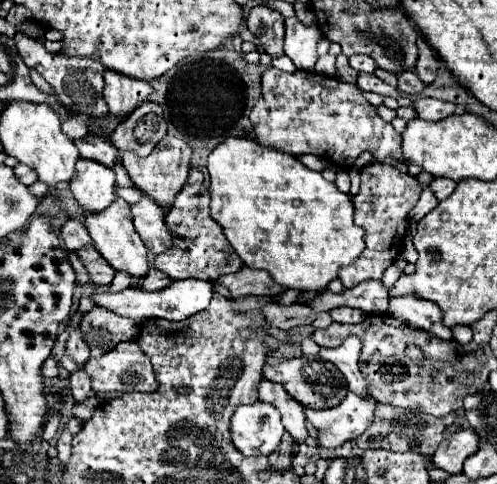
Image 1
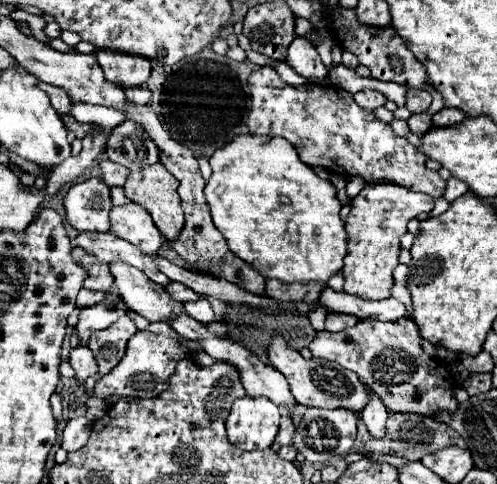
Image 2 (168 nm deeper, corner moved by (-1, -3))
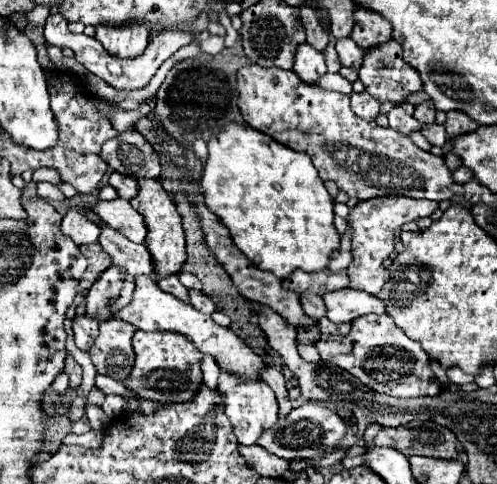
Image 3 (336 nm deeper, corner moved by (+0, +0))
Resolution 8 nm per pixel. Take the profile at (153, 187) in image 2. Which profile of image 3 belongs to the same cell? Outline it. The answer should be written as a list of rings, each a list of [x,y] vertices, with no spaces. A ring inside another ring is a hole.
[[[158,179],[154,181],[138,181],[140,183],[140,191],[134,197],[132,207],[144,217],[148,235],[146,235],[146,249],[152,257],[154,263],[154,273],[158,279],[170,277],[170,275],[178,275],[184,261],[186,261],[186,245],[184,245],[184,229],[182,229],[182,219],[178,217],[174,199],[162,189],[162,183]]]

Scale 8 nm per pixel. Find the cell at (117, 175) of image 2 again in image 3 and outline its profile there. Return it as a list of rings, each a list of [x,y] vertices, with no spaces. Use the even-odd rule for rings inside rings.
[[[112,173],[110,175],[110,185],[118,191],[118,195],[126,201],[130,201],[136,193],[138,193],[138,181],[132,177],[122,177],[120,173]]]

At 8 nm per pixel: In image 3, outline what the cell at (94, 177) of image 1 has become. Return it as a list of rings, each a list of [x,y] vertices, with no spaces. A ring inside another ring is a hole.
[[[70,207],[62,219],[62,233],[80,247],[84,243],[96,243],[100,237],[100,227],[88,221],[76,207]]]

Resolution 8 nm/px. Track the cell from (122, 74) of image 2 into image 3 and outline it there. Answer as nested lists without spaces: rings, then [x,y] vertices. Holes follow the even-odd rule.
[[[132,21],[124,25],[96,25],[94,37],[104,45],[110,55],[132,59],[146,49],[150,27],[142,21]]]

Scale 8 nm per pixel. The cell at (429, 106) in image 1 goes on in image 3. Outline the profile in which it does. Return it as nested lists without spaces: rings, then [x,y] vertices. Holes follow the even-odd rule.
[[[450,111],[448,117],[446,117],[444,127],[446,127],[448,137],[452,139],[452,137],[460,137],[460,135],[466,135],[466,133],[476,131],[476,129],[478,129],[478,123],[472,121],[472,119],[470,119],[466,113],[462,113],[462,111]]]

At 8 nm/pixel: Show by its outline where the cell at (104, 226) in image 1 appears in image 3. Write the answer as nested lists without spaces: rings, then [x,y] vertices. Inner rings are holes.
[[[136,277],[136,291],[132,295],[132,301],[122,307],[116,313],[118,319],[134,325],[142,331],[174,331],[186,335],[204,355],[212,355],[222,369],[230,369],[232,373],[238,373],[240,377],[260,377],[262,369],[266,367],[264,361],[232,331],[226,327],[220,327],[212,321],[210,315],[198,313],[198,309],[178,301],[176,297],[170,297],[164,293],[152,277]]]

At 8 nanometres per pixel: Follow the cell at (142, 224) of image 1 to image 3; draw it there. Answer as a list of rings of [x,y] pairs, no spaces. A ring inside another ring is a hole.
[[[114,199],[114,201],[98,201],[94,205],[94,213],[106,221],[112,229],[120,231],[134,243],[144,243],[146,239],[146,225],[142,215],[138,215],[128,201]]]

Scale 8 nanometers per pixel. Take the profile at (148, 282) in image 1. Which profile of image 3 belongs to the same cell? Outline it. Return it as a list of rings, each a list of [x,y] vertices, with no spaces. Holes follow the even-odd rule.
[[[192,289],[192,291],[190,291],[190,299],[192,299],[192,305],[194,305],[198,311],[206,313],[206,315],[212,315],[212,313],[216,311],[216,303],[214,303],[208,295],[204,295],[202,291]]]

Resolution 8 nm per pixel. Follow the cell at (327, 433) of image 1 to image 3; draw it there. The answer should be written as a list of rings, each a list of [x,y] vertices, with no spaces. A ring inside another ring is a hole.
[[[304,403],[296,409],[290,411],[290,417],[278,419],[276,425],[266,429],[258,437],[258,445],[270,451],[276,457],[282,457],[286,461],[292,459],[314,459],[318,455],[324,455],[326,451],[332,451],[338,447],[338,441],[346,433],[346,423],[336,415],[336,411],[324,407],[324,405],[314,405],[314,403]]]

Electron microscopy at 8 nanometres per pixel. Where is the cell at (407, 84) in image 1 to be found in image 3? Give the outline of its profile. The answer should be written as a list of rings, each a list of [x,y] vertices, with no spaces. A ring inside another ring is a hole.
[[[428,99],[420,105],[416,105],[416,111],[414,111],[414,117],[422,123],[422,125],[430,125],[436,121],[436,109],[434,109],[434,103]]]

